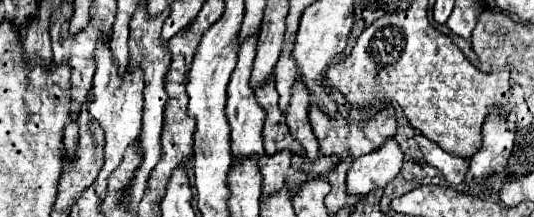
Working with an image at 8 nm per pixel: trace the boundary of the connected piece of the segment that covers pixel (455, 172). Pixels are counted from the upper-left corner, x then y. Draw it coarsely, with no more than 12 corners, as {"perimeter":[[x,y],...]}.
{"perimeter":[[418,134],[424,160],[438,168],[450,184],[460,184],[468,158],[442,150]]}

